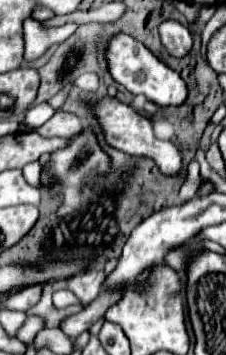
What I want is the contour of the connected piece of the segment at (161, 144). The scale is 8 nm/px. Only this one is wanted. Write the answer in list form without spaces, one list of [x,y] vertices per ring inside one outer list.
[[[115,98],[99,100],[97,102],[97,116],[99,116],[101,128],[105,132],[105,138],[107,138],[107,142],[113,148],[119,148],[119,150],[123,150],[127,154],[133,154],[133,156],[145,156],[145,158],[155,160],[155,164],[159,166],[159,170],[165,176],[181,176],[183,174],[183,160],[181,160],[179,148],[173,142],[155,138],[153,126],[151,126],[151,120],[149,118],[137,114],[131,106],[123,104],[123,102],[115,100]]]

